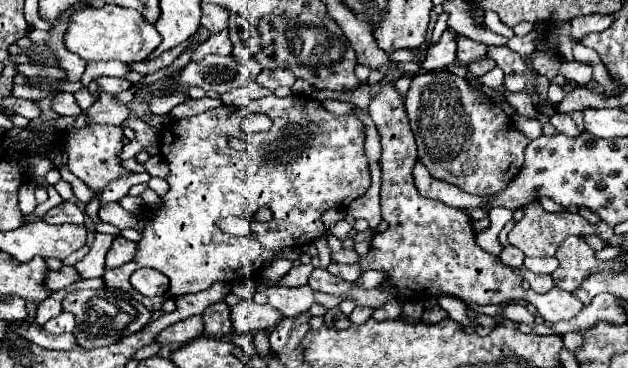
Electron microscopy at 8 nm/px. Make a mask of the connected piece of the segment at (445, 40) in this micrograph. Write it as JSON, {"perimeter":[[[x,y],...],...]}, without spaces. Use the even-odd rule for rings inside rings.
{"perimeter":[[[444,31],[444,35],[440,37],[440,41],[428,49],[426,59],[422,63],[424,71],[436,71],[436,69],[444,69],[446,65],[454,63],[456,59],[456,41],[454,41],[454,33]]]}

